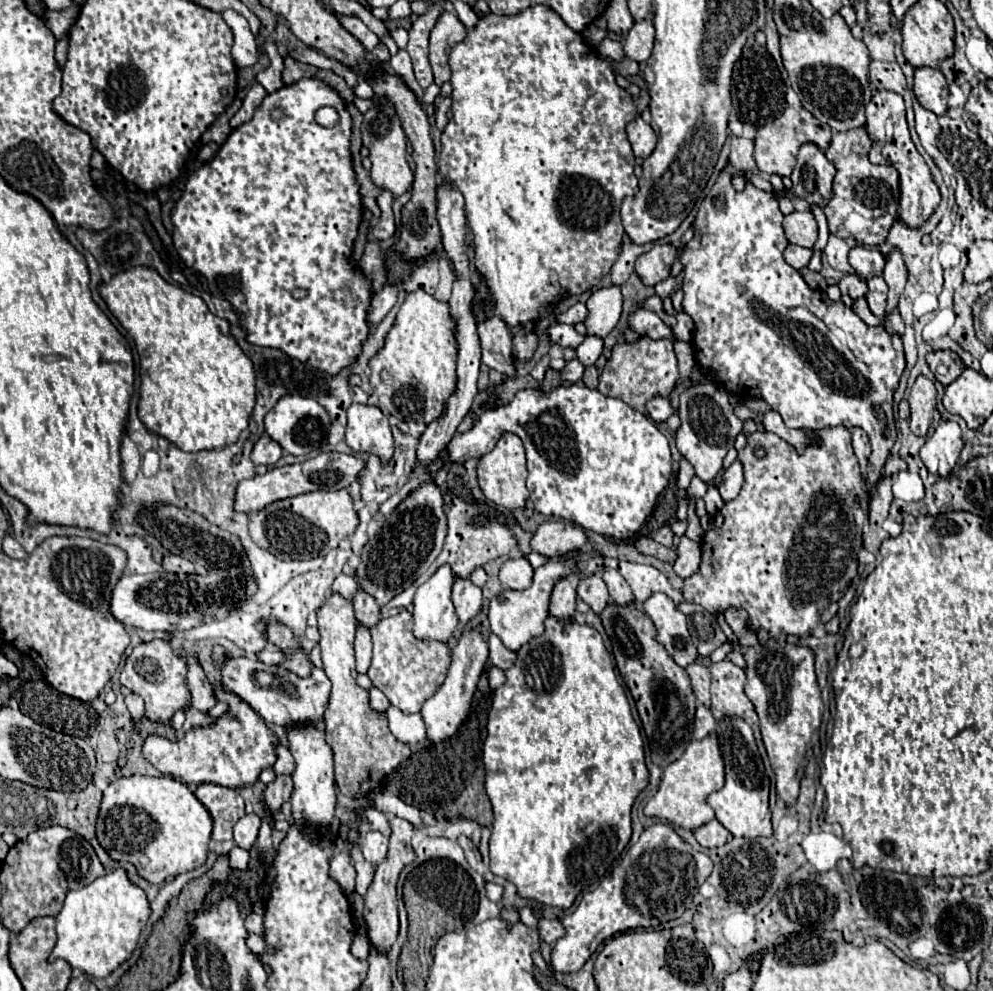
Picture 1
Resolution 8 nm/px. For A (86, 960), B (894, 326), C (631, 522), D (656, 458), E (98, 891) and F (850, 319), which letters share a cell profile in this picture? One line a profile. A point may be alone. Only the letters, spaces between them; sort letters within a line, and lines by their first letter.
A E
B
C D
F

